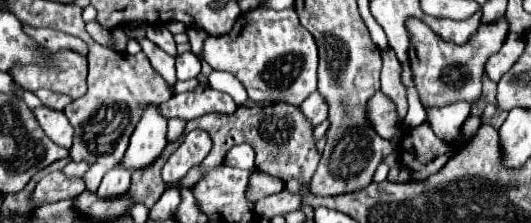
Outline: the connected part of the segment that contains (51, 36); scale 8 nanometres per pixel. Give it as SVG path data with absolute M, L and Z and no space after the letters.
M24 26L24 30L26 30L26 34L30 34L32 38L36 38L40 44L44 44L52 52L72 50L72 52L78 52L82 56L88 54L88 46L80 38L74 38L74 36L68 36L64 32L56 32L56 30L46 30L46 28L34 30L34 28Z

